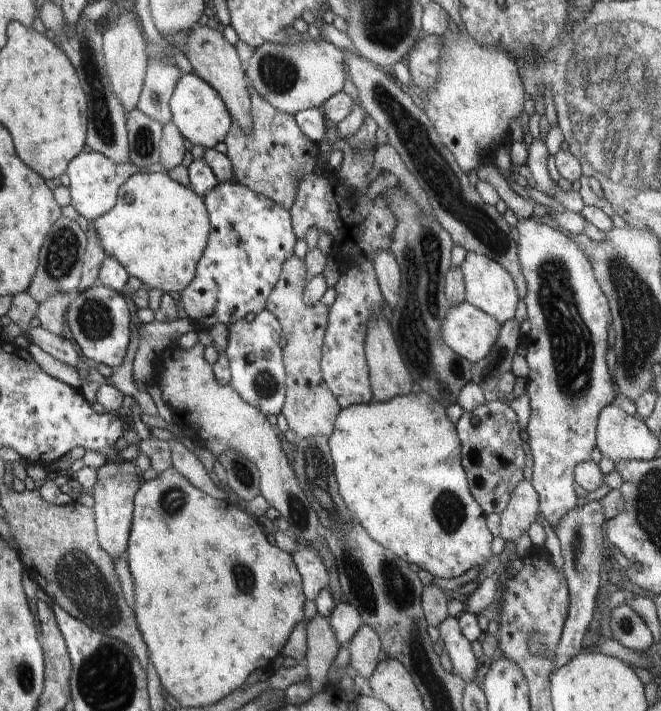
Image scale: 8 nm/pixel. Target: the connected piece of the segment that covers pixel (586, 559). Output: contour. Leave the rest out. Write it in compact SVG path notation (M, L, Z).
M590 501L584 506L576 506L568 511L555 530L560 541L564 559L563 574L566 577L570 606L566 616L564 630L555 650L555 658L551 660L553 672L570 662L571 658L582 652L582 638L591 626L594 607L597 604L597 594L600 588L600 566L604 554L604 532L602 526L608 519L604 514L600 501Z

